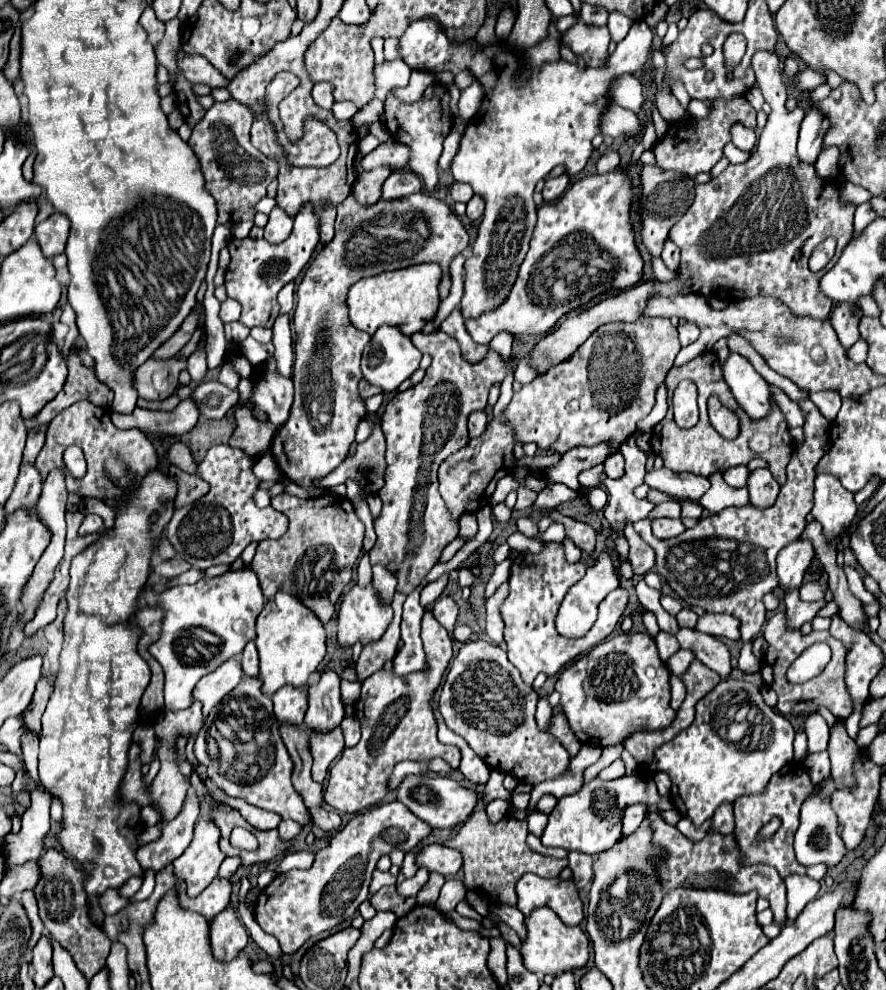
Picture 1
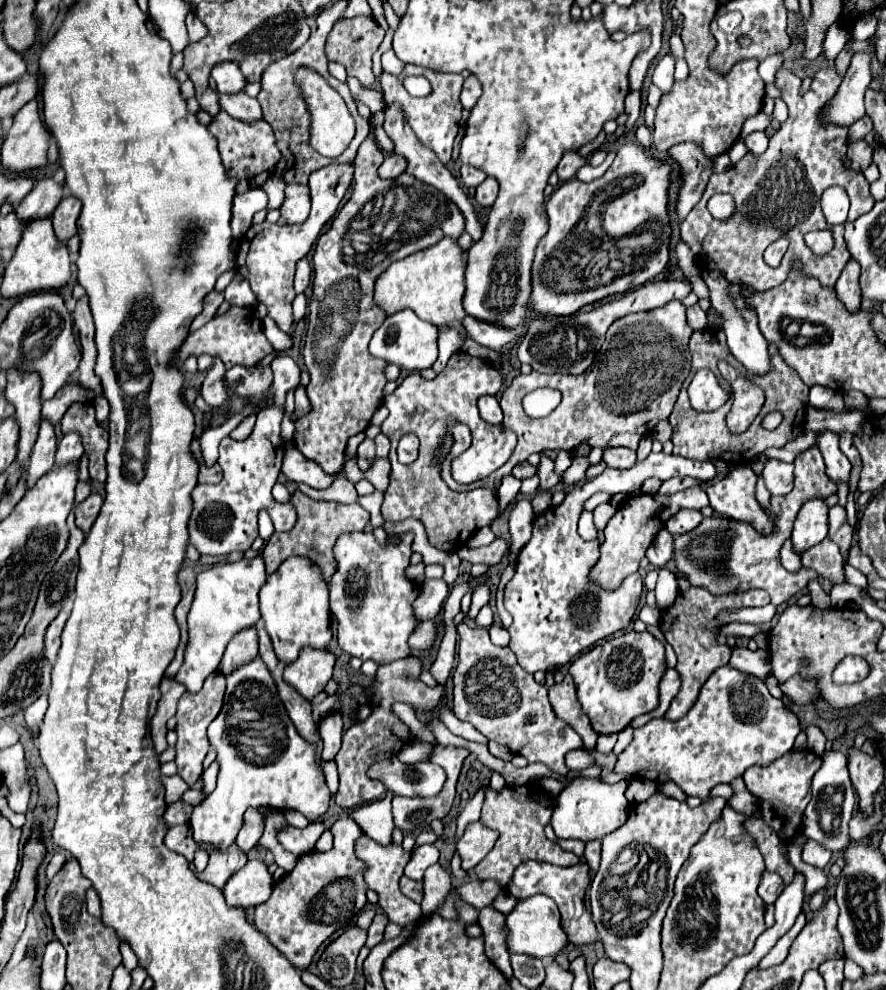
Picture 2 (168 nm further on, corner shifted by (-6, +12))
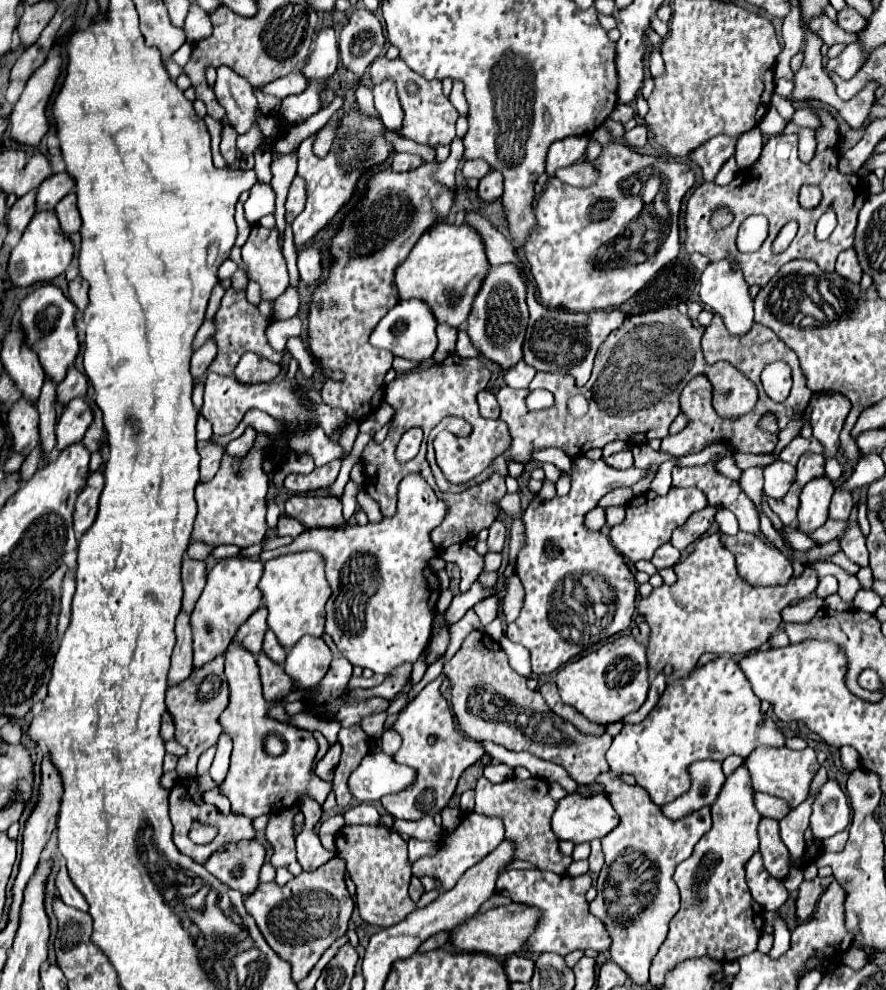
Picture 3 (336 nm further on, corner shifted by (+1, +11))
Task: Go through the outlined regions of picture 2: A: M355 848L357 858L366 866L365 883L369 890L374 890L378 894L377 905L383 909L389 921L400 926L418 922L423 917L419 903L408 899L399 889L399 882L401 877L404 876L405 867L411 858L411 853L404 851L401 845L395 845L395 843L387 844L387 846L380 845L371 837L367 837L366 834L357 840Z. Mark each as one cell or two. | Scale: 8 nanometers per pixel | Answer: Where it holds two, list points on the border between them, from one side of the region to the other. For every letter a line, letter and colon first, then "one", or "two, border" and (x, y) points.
A: one

